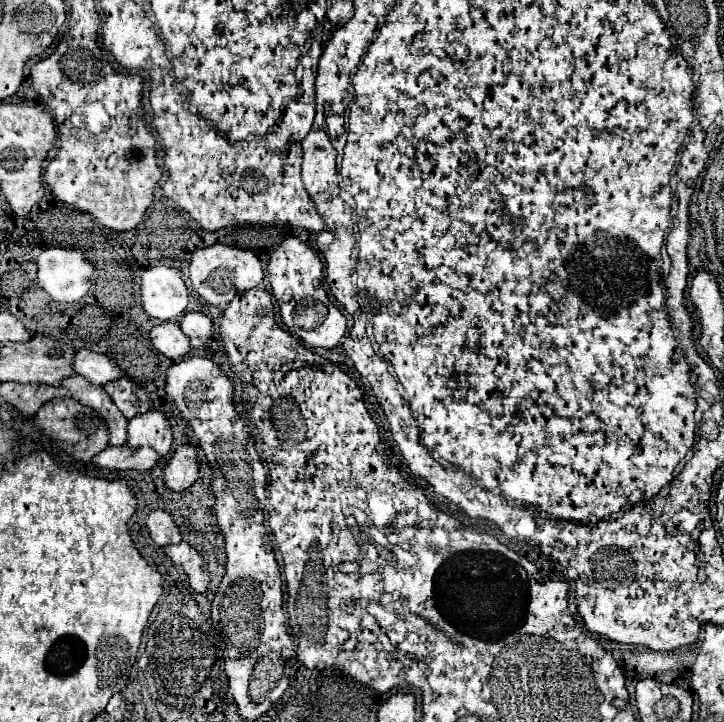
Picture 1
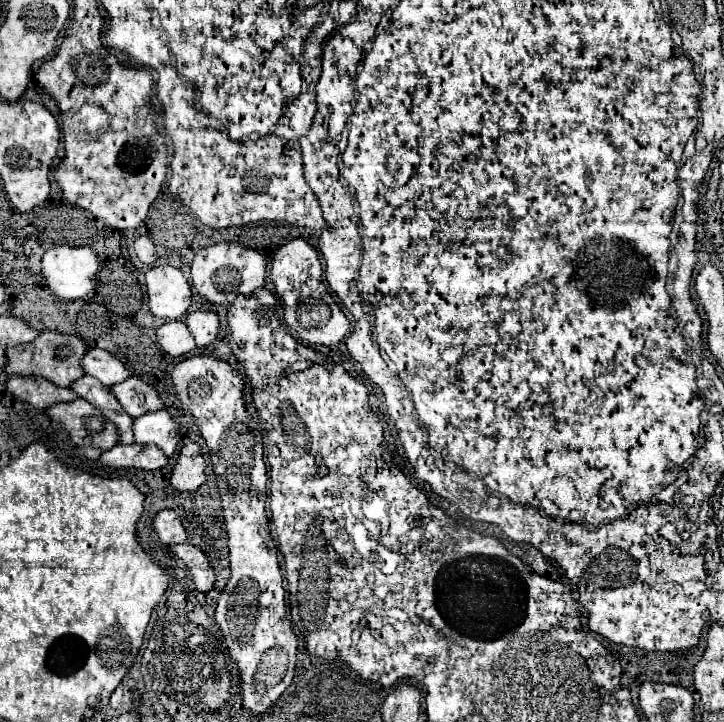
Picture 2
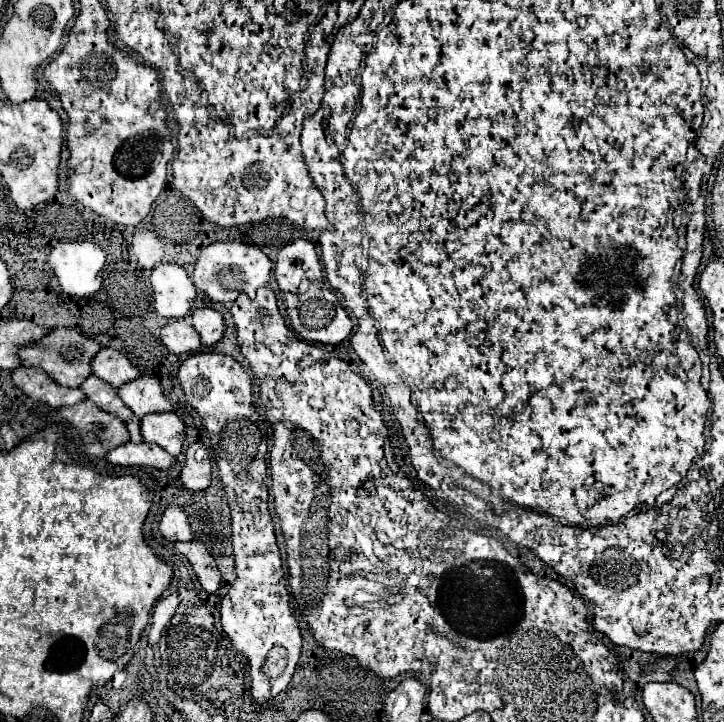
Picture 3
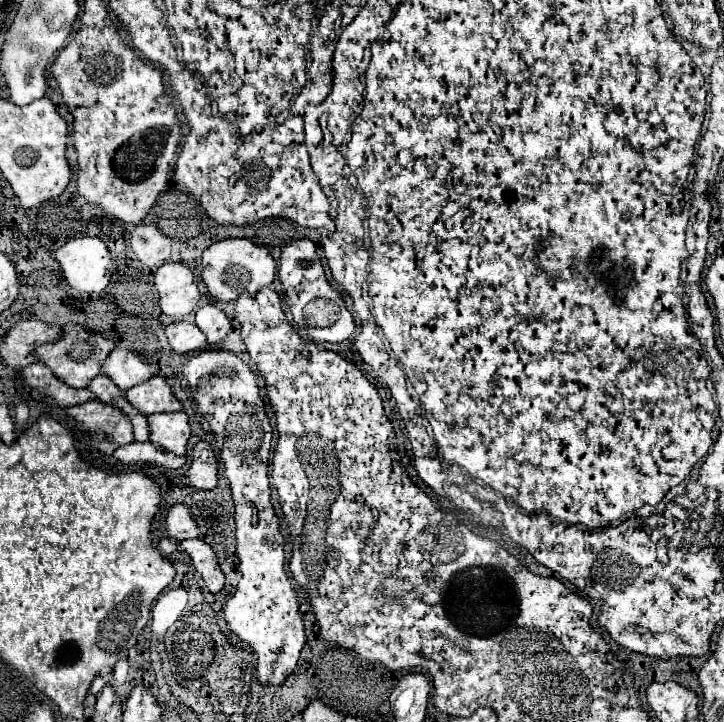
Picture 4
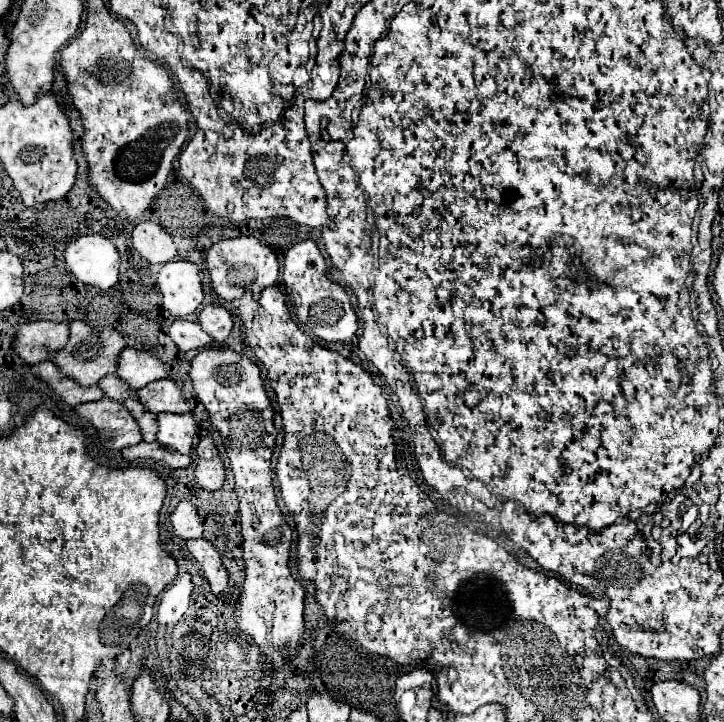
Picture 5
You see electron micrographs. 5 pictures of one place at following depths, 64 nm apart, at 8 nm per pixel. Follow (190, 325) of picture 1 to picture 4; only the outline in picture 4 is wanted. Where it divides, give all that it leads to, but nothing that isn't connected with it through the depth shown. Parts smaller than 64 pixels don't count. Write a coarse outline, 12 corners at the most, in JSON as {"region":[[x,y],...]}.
{"region":[[214,304],[196,312],[196,324],[210,344],[222,342],[232,324]]}

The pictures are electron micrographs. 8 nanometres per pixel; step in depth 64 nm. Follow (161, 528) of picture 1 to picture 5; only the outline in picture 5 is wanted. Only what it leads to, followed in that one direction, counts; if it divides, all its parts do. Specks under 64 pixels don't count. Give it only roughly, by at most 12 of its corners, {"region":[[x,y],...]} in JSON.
{"region":[[181,501],[170,516],[180,538],[200,538],[204,524],[196,507]]}

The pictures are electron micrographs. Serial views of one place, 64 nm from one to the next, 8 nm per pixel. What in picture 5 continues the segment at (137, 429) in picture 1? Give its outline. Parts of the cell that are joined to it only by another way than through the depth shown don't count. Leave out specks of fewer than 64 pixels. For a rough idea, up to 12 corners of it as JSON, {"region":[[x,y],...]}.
{"region":[[158,414],[156,438],[190,454],[192,414]]}

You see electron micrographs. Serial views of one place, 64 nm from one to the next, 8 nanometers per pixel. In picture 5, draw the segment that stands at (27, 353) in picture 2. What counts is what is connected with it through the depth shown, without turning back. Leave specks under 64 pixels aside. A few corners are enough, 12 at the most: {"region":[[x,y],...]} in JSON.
{"region":[[74,320],[52,362],[82,386],[116,374],[126,348],[112,328]]}

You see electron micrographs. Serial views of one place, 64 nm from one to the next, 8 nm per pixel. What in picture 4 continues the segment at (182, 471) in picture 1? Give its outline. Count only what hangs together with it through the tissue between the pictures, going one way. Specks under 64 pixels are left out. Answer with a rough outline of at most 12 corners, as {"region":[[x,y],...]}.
{"region":[[200,440],[192,450],[188,478],[200,490],[218,486],[218,460]]}

